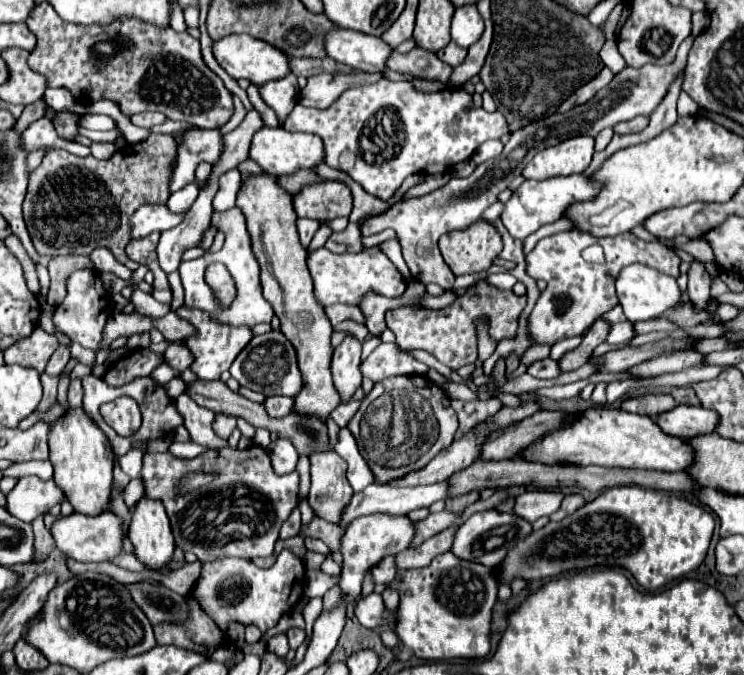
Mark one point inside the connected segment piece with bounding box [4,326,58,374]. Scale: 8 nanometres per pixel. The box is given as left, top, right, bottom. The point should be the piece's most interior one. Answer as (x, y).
(34, 352)

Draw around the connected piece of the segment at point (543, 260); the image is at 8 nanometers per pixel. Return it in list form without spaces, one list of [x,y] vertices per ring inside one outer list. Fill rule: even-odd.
[[[582,230],[558,232],[548,238],[542,238],[536,248],[526,256],[526,274],[548,282],[546,290],[536,302],[534,312],[530,314],[530,332],[536,344],[552,344],[562,338],[582,336],[584,330],[594,324],[594,320],[598,320],[602,314],[606,314],[618,304],[614,282],[620,270],[630,264],[644,264],[678,278],[682,260],[672,248],[660,242],[644,242],[628,232],[602,238],[602,242]],[[592,244],[602,244],[602,248],[608,248],[608,254],[604,252],[604,262],[584,262],[582,250]]]

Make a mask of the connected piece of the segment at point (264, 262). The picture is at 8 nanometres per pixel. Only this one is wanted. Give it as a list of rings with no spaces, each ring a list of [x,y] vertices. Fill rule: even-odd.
[[[270,174],[250,176],[242,182],[236,198],[236,206],[246,216],[246,228],[252,242],[252,252],[260,264],[260,284],[264,298],[272,304],[274,314],[280,318],[282,334],[292,342],[298,354],[298,368],[302,372],[302,390],[294,396],[294,412],[300,416],[316,416],[322,422],[340,404],[340,396],[332,384],[330,360],[332,360],[332,324],[314,296],[314,284],[306,266],[306,248],[298,240],[296,212],[292,198],[278,188],[278,182]]]

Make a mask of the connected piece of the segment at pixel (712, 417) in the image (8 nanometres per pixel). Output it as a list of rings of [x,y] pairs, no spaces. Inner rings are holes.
[[[680,404],[662,416],[654,416],[654,422],[662,428],[662,432],[670,436],[678,436],[682,440],[690,440],[694,436],[714,432],[714,426],[718,424],[718,416],[706,408]]]

